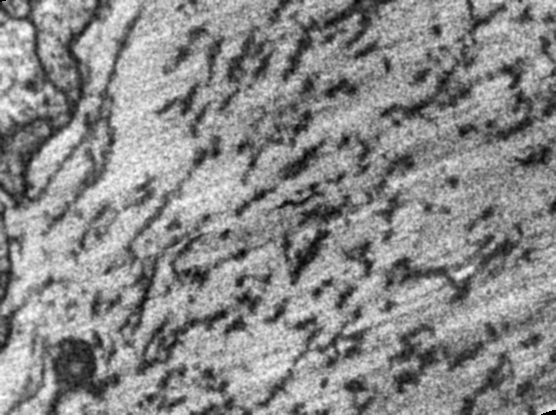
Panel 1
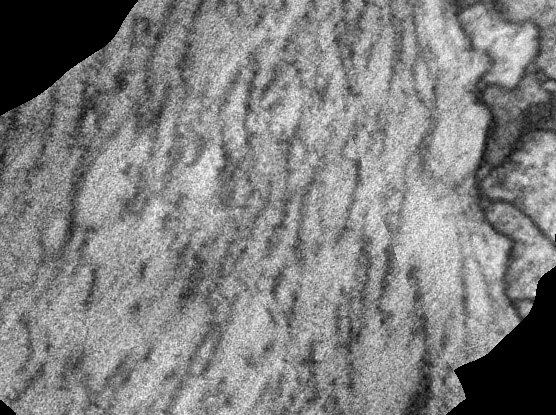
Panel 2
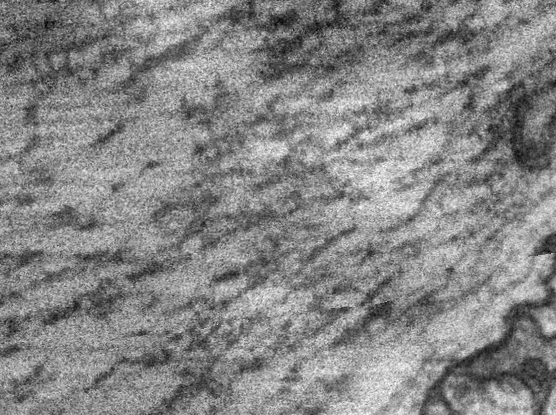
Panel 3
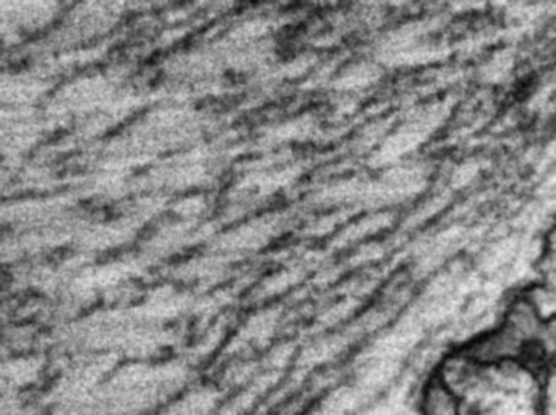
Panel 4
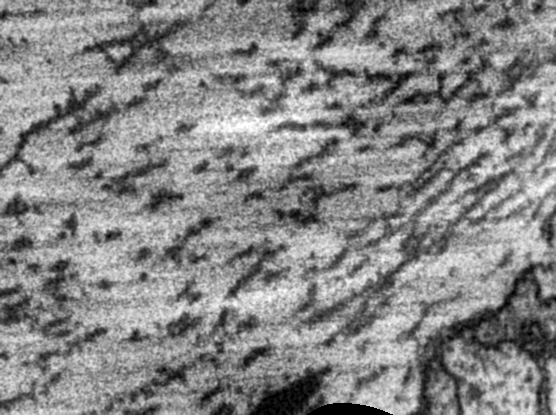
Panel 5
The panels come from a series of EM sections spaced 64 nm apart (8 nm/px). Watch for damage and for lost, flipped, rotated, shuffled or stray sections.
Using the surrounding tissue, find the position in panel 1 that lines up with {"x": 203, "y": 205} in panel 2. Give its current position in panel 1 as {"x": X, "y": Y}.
{"x": 336, "y": 241}

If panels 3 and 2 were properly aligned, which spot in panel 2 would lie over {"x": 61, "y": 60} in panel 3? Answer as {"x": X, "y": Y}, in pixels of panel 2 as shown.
{"x": 10, "y": 261}

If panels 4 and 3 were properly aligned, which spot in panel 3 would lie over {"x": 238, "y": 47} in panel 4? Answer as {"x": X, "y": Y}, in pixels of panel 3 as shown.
{"x": 232, "y": 58}

